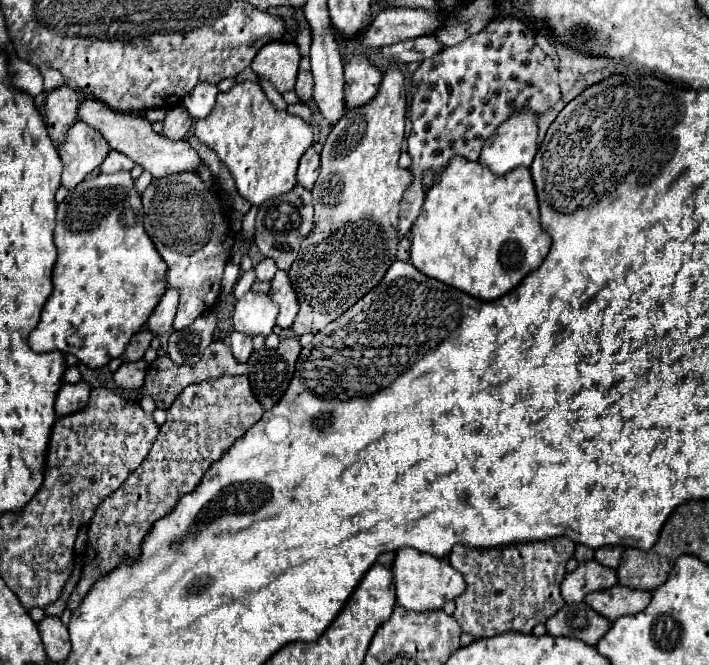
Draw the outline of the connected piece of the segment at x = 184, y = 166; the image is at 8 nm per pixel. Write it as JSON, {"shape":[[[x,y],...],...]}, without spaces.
{"shape":[[[86,98],[80,102],[78,120],[96,128],[106,138],[106,142],[110,144],[112,150],[126,154],[138,166],[142,166],[146,172],[150,172],[154,178],[164,178],[164,176],[184,172],[184,170],[198,170],[202,164],[200,156],[194,152],[194,148],[186,140],[176,142],[166,136],[160,136],[152,130],[152,124],[144,116],[114,112],[112,108],[106,108],[106,104],[102,104],[96,98]]]}

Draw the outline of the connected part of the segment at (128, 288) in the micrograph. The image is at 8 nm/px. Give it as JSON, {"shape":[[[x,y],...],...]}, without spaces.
{"shape":[[[130,172],[98,174],[68,190],[68,196],[58,204],[54,240],[58,248],[58,260],[52,272],[54,292],[46,300],[28,344],[34,352],[60,350],[74,354],[88,368],[102,368],[112,358],[122,356],[130,338],[148,322],[166,292],[166,262],[158,256],[158,250],[144,232],[144,210]]]}

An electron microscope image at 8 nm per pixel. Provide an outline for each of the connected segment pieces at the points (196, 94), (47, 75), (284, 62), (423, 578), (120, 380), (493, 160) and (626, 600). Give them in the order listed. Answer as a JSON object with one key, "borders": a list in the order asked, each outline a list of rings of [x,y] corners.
{"borders":[[[[198,84],[194,88],[194,92],[190,92],[182,102],[186,106],[186,110],[190,112],[190,116],[194,120],[202,120],[210,114],[210,110],[214,108],[216,102],[216,94],[218,94],[218,86],[216,84]]],[[[42,66],[38,70],[42,72],[42,78],[44,78],[44,90],[54,90],[56,86],[64,84],[64,78],[62,78],[62,74],[58,70],[48,68],[48,66]]],[[[276,40],[260,48],[258,56],[254,56],[252,60],[252,70],[258,76],[270,80],[274,88],[280,94],[284,94],[288,90],[294,90],[298,64],[300,64],[298,46]]],[[[402,548],[396,552],[396,560],[392,564],[394,580],[396,580],[396,598],[398,606],[412,610],[412,612],[426,612],[426,610],[440,610],[444,602],[456,600],[464,588],[464,576],[450,566],[444,558],[434,558],[430,554],[422,554],[412,548]]],[[[144,360],[124,362],[114,374],[114,382],[124,390],[138,390],[144,384],[146,368],[148,368],[148,364]]],[[[514,112],[498,132],[486,140],[480,152],[480,164],[494,174],[506,174],[518,166],[530,166],[538,150],[538,116],[532,112]]],[[[612,586],[606,590],[592,592],[584,598],[584,602],[594,608],[598,614],[602,614],[608,620],[618,620],[626,614],[638,614],[642,612],[652,600],[652,592],[648,590],[630,590],[626,586]]]]}

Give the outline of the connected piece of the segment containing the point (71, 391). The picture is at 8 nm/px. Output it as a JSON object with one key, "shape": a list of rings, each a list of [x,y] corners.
{"shape":[[[80,380],[78,384],[64,384],[56,398],[56,414],[62,418],[80,412],[82,408],[86,408],[88,396],[90,396],[90,386],[84,380]]]}

